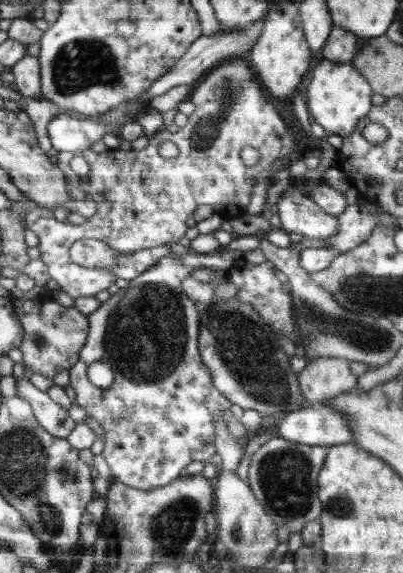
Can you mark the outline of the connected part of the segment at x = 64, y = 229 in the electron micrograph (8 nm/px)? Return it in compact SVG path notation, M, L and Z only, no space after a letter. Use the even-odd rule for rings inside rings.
M223 59L192 86L187 99L196 108L188 117L187 125L179 127L177 132L155 133L149 138L149 145L142 150L117 148L97 153L89 148L77 153L59 152L56 165L64 172L68 183L83 190L89 200L98 204L93 216L86 219L83 224L75 226L69 222L58 221L49 208L38 206L29 209L26 213L26 228L33 230L40 238L40 244L37 245L41 251L40 260L47 265L49 275L59 284L59 290L67 292L73 299L80 296L95 297L97 292L107 290L117 280L117 275L111 273L109 269L92 270L73 263L70 258L70 246L73 242L83 238L97 238L109 244L117 255L131 255L141 250L158 248L157 246L167 247L167 244L177 244L187 232L188 226L185 222L193 216L193 212L199 206L212 206L214 212L225 221L246 214L257 174L270 170L275 160L285 158L298 148L296 138L299 135L285 125L273 104L262 92L255 74L251 72L245 60ZM165 139L174 142L179 149L179 153L174 158L167 159L159 155L158 146L165 142ZM245 146L251 146L261 154L259 161L253 166L245 165L239 156ZM75 155L83 156L88 162L90 166L88 176L77 175L69 166L69 160Z

